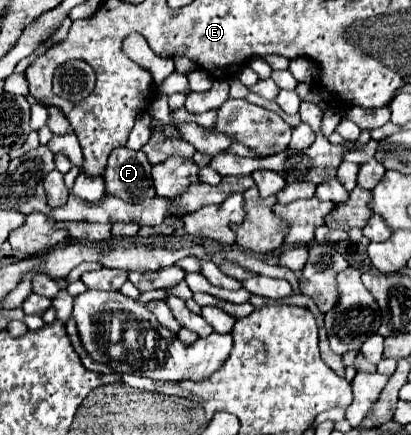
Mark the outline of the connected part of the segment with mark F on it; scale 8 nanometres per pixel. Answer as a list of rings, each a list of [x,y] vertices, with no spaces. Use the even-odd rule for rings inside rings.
[[[118,147],[110,153],[106,167],[106,193],[134,203],[156,195],[150,163],[142,151]]]

